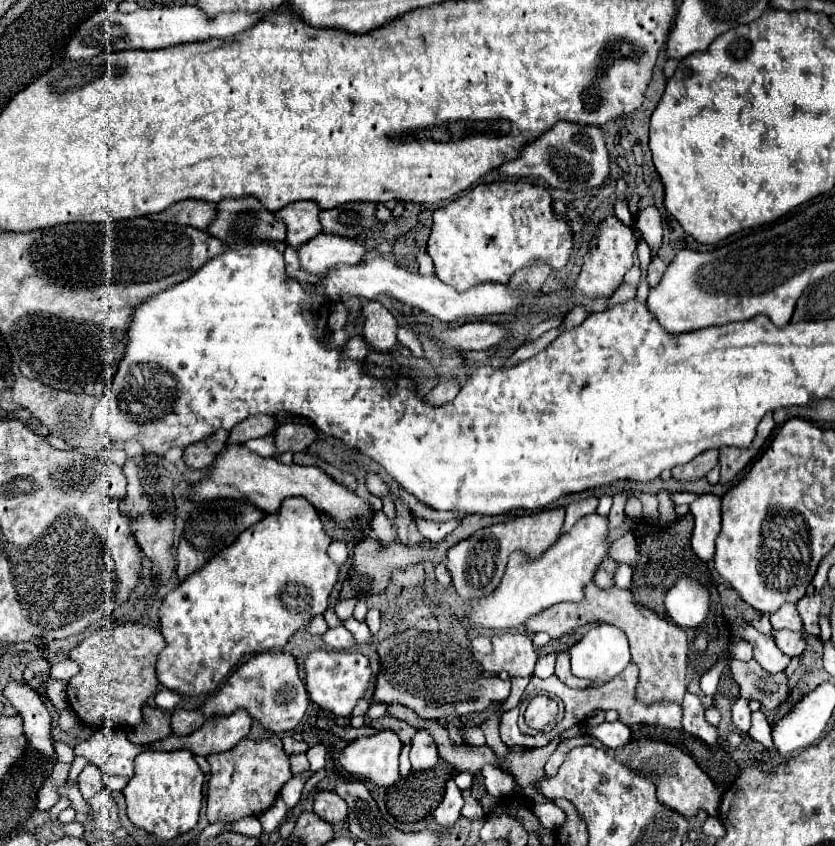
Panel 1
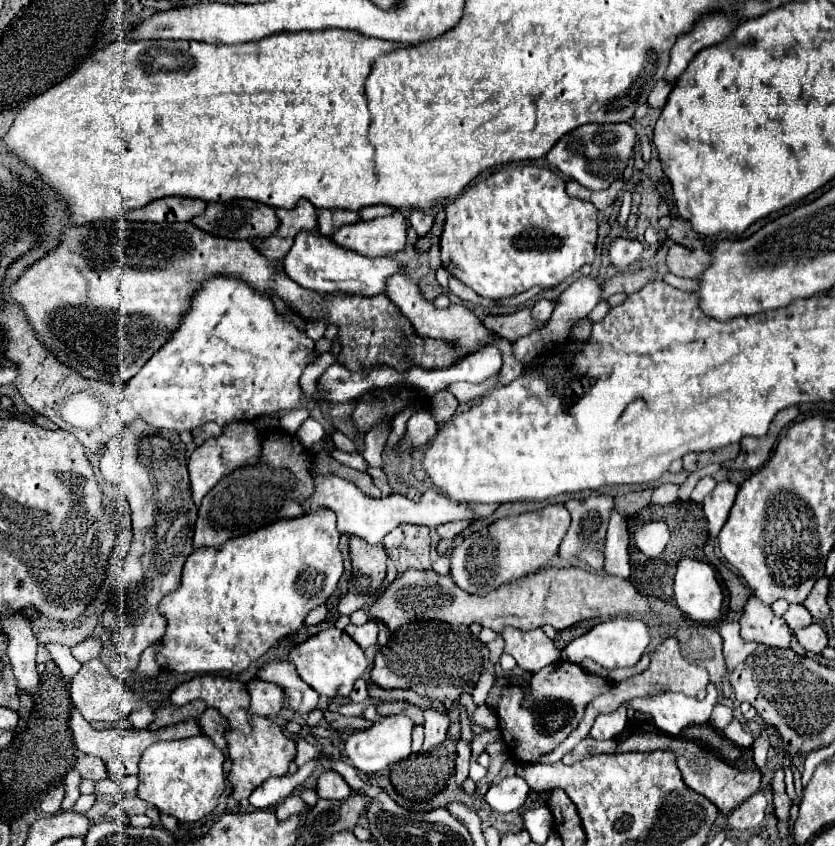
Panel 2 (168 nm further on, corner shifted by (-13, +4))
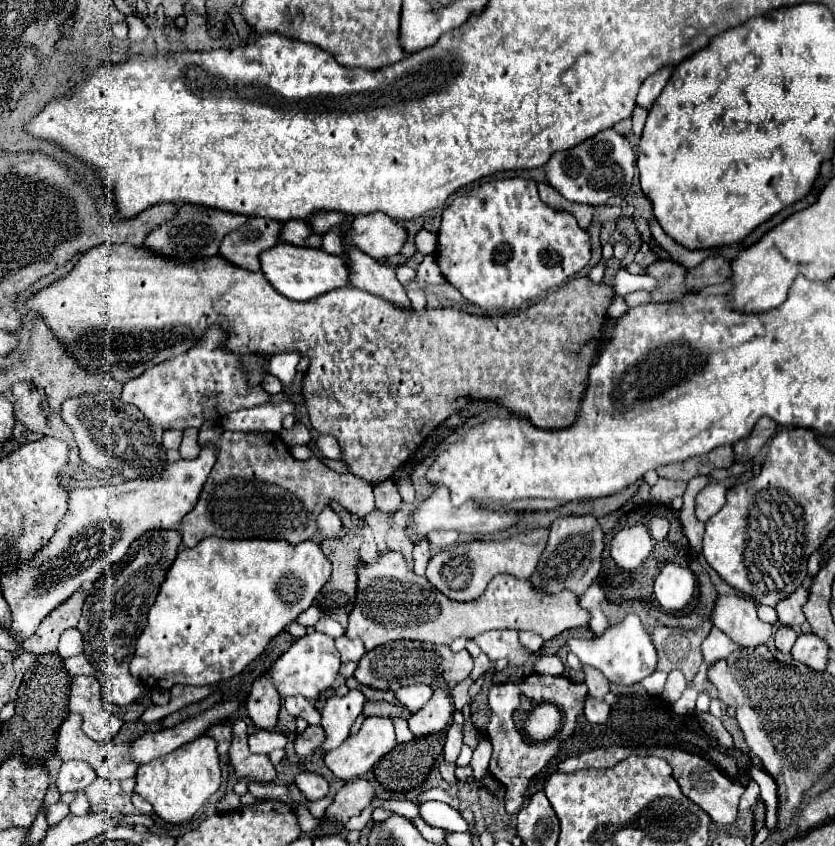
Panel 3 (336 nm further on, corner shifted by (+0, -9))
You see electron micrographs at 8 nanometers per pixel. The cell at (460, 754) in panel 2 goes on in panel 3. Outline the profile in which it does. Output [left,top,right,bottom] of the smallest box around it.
[445,725,463,763]

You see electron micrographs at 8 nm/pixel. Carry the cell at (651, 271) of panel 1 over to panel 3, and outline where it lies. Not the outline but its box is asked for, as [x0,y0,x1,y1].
[685,257,729,291]

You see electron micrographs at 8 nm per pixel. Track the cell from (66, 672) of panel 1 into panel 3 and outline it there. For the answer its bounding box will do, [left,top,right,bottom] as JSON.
[57,629,83,659]

